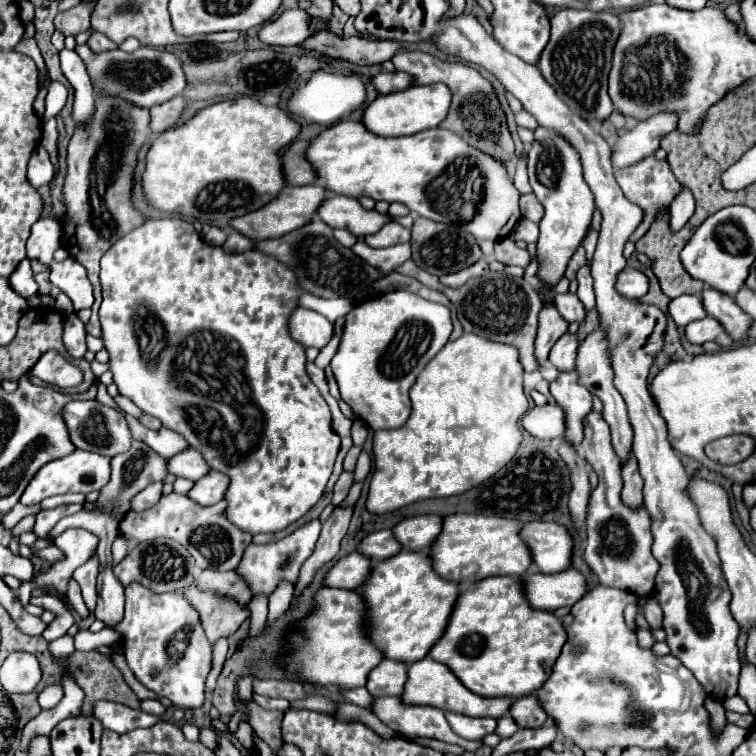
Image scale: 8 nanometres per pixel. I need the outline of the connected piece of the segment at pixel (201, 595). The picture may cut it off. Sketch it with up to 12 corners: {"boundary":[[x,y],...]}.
{"boundary":[[196,586],[184,596],[200,610],[210,642],[230,636],[250,616],[248,606]]}

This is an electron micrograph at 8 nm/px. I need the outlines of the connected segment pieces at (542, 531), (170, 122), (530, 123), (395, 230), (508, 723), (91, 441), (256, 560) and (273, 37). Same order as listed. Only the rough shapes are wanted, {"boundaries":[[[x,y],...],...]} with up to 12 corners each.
{"boundaries":[[[526,522],[520,538],[540,572],[570,566],[572,536],[556,522]],[[182,96],[150,108],[154,134],[172,128],[186,106]],[[526,110],[516,114],[516,124],[536,130],[538,122]],[[392,220],[364,242],[370,248],[386,248],[410,242],[410,230]],[[506,712],[498,720],[496,734],[502,738],[518,730],[514,718]],[[94,400],[62,410],[72,444],[112,458],[128,450],[124,416]],[[320,518],[244,552],[238,574],[252,592],[296,582],[320,536]],[[304,10],[266,22],[258,38],[268,46],[296,46],[316,28]]]}

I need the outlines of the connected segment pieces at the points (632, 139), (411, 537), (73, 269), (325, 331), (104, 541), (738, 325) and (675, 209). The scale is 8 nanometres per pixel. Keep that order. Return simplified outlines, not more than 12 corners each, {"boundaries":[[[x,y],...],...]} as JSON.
{"boundaries":[[[658,112],[614,144],[616,168],[654,154],[678,128],[678,114]],[[408,516],[392,528],[402,548],[424,552],[440,534],[442,518]],[[52,262],[50,282],[72,300],[74,312],[94,298],[84,266]],[[296,308],[288,330],[304,348],[322,348],[334,326],[314,310]],[[100,506],[82,508],[54,526],[52,536],[66,528],[84,528],[100,538],[99,559],[112,559],[118,518]],[[702,290],[702,306],[734,340],[746,338],[752,320],[732,296]],[[682,188],[670,206],[670,230],[682,230],[694,214],[694,198]]]}

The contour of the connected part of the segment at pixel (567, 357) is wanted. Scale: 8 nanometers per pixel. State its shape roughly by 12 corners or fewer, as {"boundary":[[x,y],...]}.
{"boundary":[[564,334],[550,350],[558,372],[572,370],[578,338]]}

